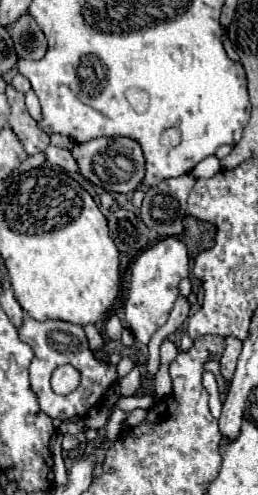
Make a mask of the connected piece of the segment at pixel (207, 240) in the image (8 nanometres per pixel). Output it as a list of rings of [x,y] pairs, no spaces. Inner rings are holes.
[[[186,217],[184,225],[186,225],[186,233],[182,233],[180,239],[186,243],[186,247],[192,255],[196,255],[198,251],[204,251],[204,249],[214,245],[214,235],[216,235],[214,225],[200,223],[194,217]]]

